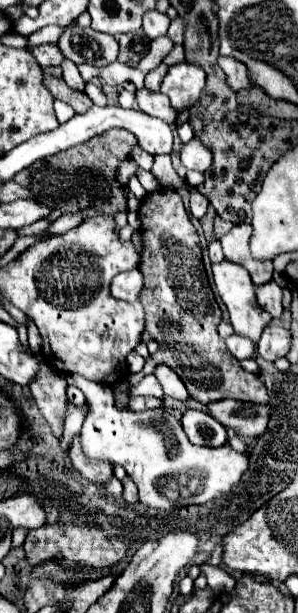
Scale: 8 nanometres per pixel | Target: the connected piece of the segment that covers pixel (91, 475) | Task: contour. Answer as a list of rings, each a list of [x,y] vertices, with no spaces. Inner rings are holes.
[[[73,437],[71,445],[69,445],[69,457],[75,465],[75,469],[79,469],[79,473],[89,479],[91,483],[101,483],[101,481],[107,481],[113,477],[113,467],[109,461],[93,461],[89,459],[83,449],[81,449],[81,443],[79,443],[79,437]]]

